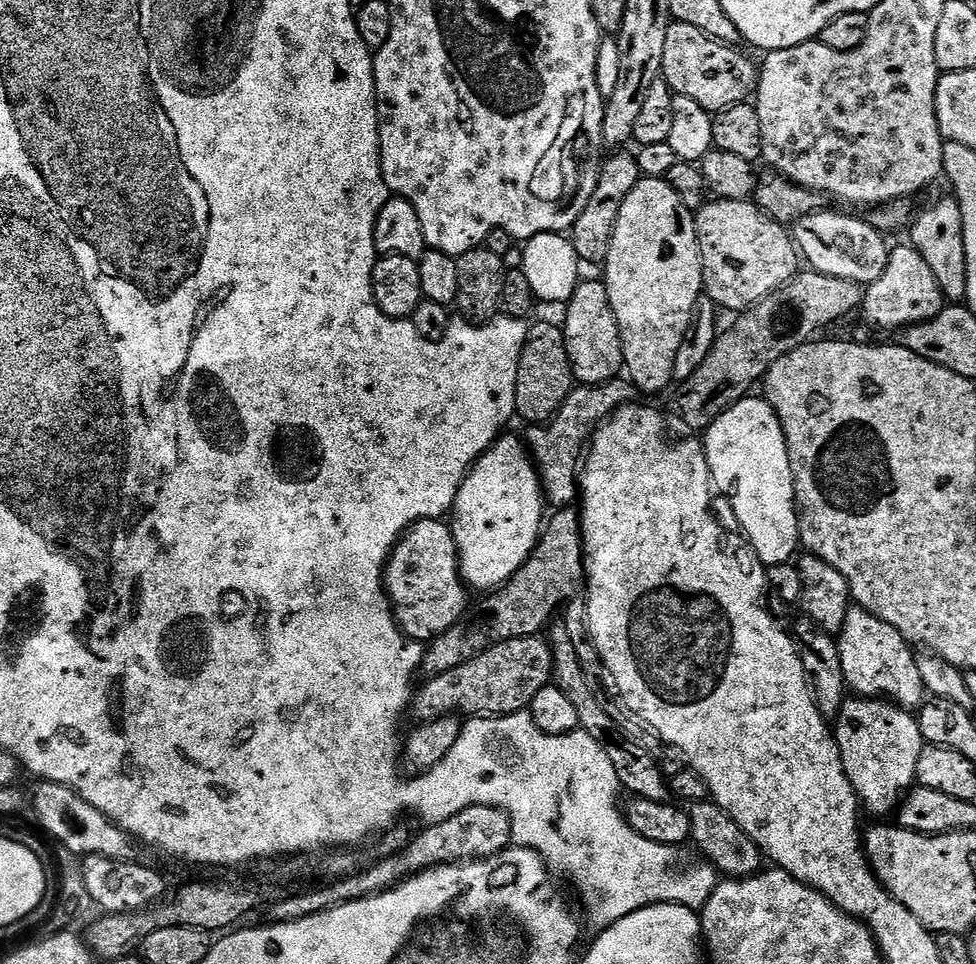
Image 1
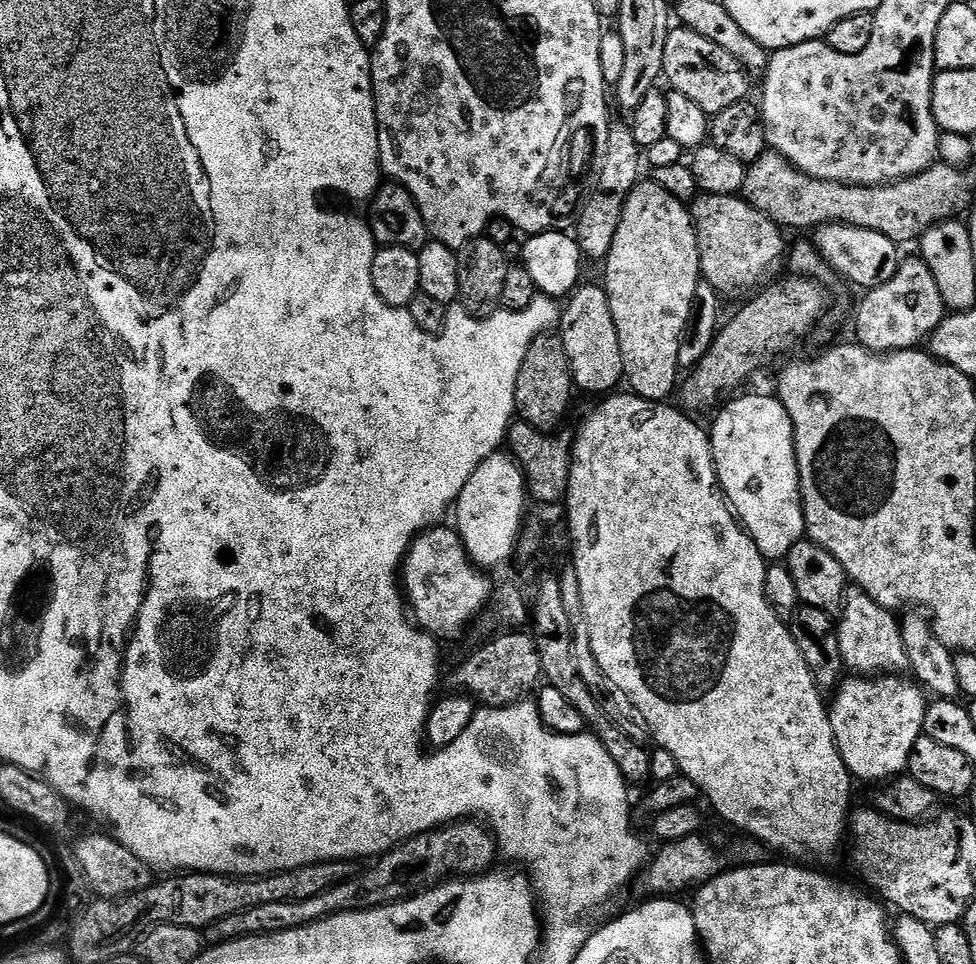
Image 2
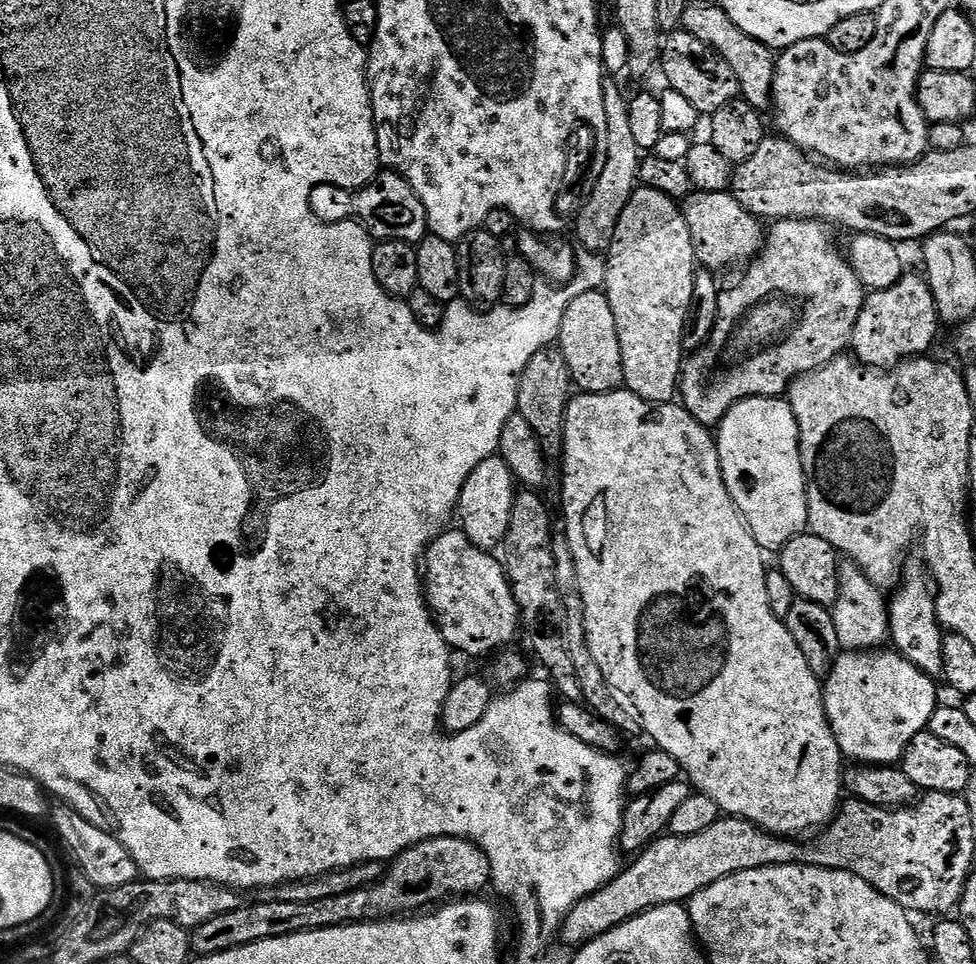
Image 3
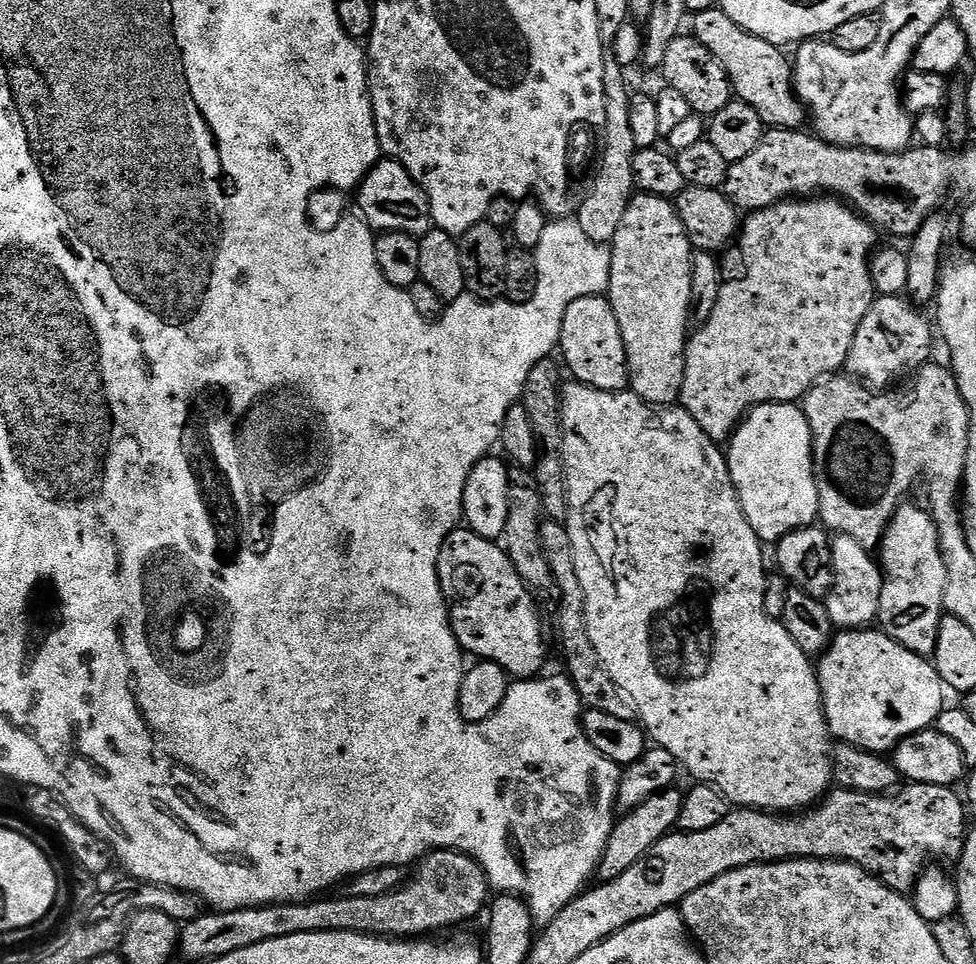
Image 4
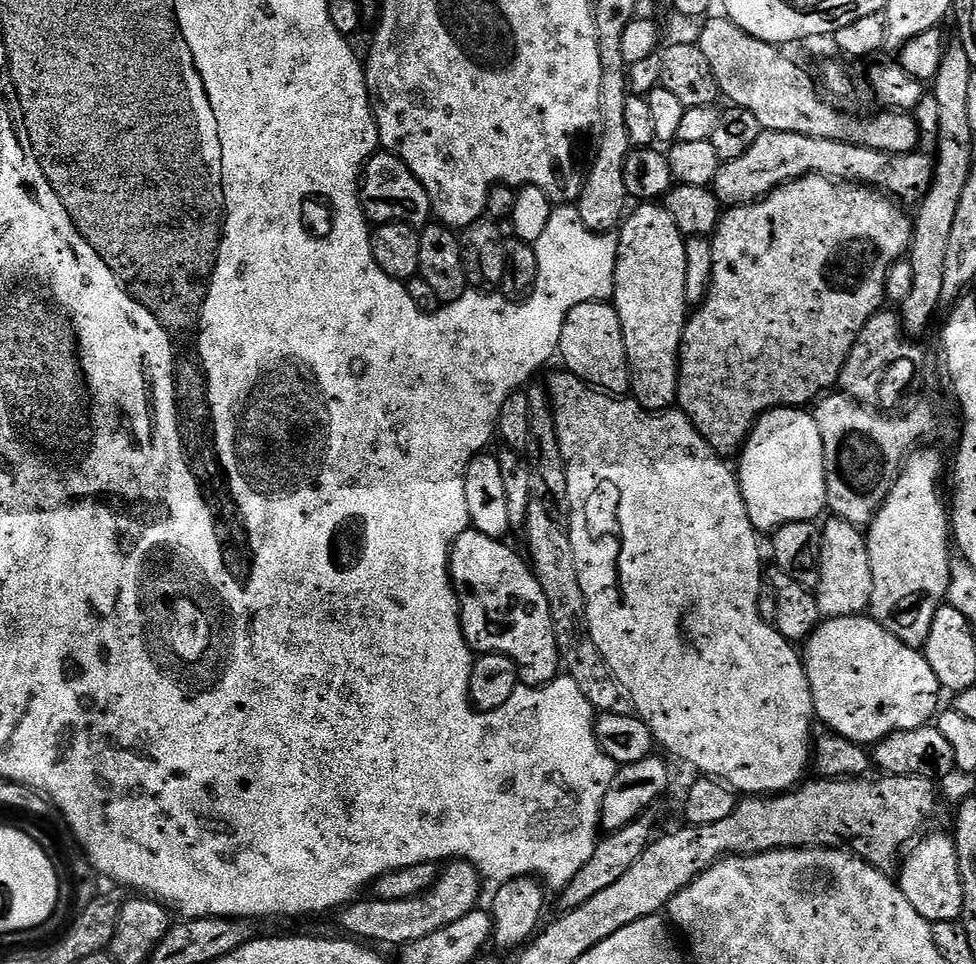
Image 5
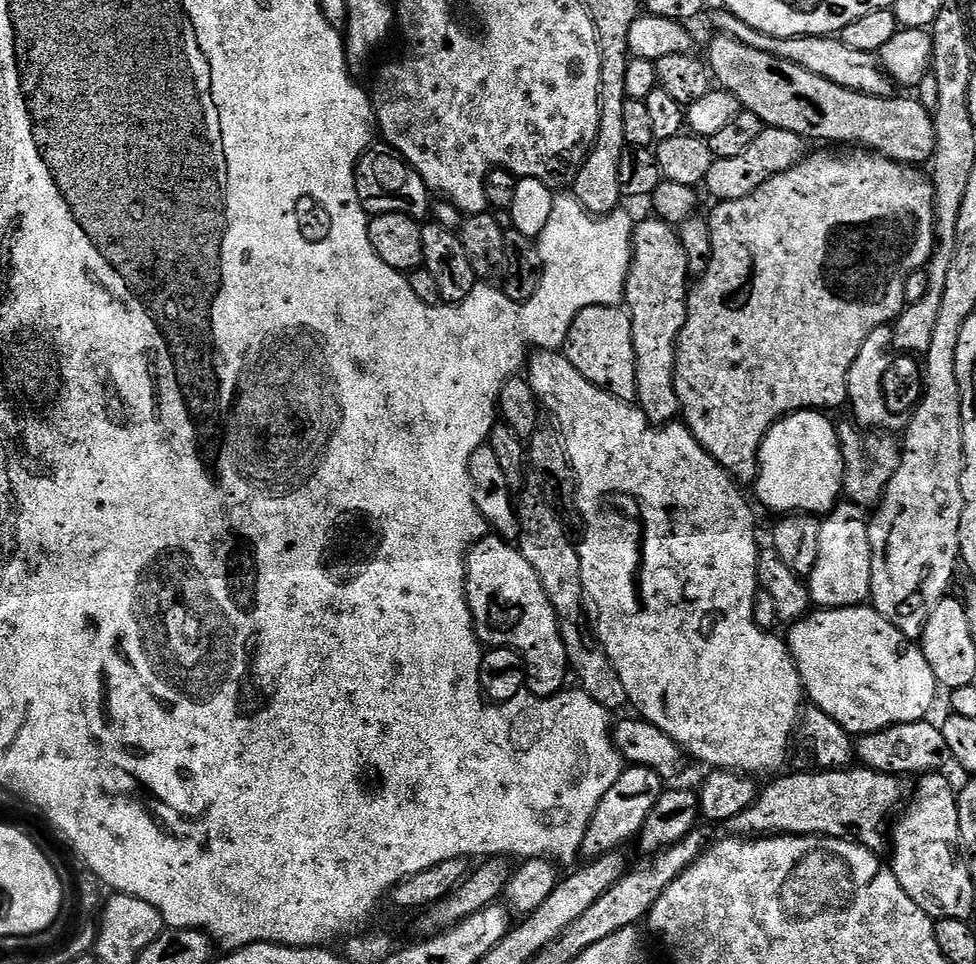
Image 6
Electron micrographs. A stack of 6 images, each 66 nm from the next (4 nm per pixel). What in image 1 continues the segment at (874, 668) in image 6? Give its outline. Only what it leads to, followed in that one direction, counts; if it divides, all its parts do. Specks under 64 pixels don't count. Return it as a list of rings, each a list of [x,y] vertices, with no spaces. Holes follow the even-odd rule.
[[[879,698],[845,699],[840,712],[834,717],[836,745],[846,770],[846,778],[856,792],[856,799],[872,818],[888,818],[899,808],[904,793],[916,784],[918,754],[922,754],[925,743],[919,719],[909,709]]]

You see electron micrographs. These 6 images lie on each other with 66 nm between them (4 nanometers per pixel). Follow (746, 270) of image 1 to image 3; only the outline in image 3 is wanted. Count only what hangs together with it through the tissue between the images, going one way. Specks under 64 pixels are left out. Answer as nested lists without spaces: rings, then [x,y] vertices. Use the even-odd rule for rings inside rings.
[[[693,191],[682,201],[682,211],[686,226],[690,226],[690,242],[694,246],[696,263],[704,270],[732,268],[735,264],[747,265],[756,259],[766,235],[761,221],[751,216],[727,192]]]

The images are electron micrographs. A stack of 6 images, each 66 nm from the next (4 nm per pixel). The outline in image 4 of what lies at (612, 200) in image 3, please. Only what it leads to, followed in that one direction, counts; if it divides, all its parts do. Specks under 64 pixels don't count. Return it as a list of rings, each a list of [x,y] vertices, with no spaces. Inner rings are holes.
[[[611,50],[604,53],[604,97],[606,98],[606,126],[604,127],[604,154],[600,158],[600,170],[596,174],[596,180],[592,183],[590,194],[586,202],[582,202],[580,211],[574,219],[580,223],[582,230],[599,244],[611,245],[614,234],[618,234],[618,225],[622,223],[622,217],[626,214],[626,206],[630,206],[634,195],[634,154],[637,146],[634,142],[634,133],[630,131],[630,102],[632,96],[628,92],[628,84],[624,81],[626,69],[618,61]]]

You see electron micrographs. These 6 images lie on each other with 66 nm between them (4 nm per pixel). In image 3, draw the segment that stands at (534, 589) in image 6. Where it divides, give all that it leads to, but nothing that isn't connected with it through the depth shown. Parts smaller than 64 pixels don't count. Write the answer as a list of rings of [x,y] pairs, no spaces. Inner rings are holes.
[[[445,530],[440,533],[439,536],[436,537],[435,540],[432,541],[431,544],[428,545],[426,551],[422,556],[422,579],[424,581],[424,594],[425,597],[433,611],[435,613],[435,621],[436,625],[440,627],[440,633],[442,634],[442,638],[445,642],[448,643],[449,649],[455,650],[457,653],[465,652],[468,656],[488,656],[491,657],[493,654],[507,649],[509,646],[515,645],[512,644],[522,632],[522,625],[520,622],[520,607],[518,606],[518,602],[514,598],[514,594],[512,593],[512,587],[510,586],[510,582],[508,581],[508,574],[504,570],[504,565],[501,563],[499,559],[496,560],[492,557],[493,553],[491,551],[485,550],[477,546],[474,542],[470,542],[470,538],[463,530],[455,530],[456,532],[452,532],[453,530]]]

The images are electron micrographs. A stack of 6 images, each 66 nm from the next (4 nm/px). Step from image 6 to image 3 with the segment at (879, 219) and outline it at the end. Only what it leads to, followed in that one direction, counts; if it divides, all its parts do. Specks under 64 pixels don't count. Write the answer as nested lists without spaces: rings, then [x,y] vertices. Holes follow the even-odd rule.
[[[823,220],[775,221],[767,229],[759,256],[747,265],[744,280],[721,291],[718,298],[720,316],[712,332],[711,346],[685,359],[678,393],[679,403],[704,428],[715,429],[728,411],[746,398],[783,397],[802,374],[818,370],[849,351],[854,322],[858,322],[858,314],[862,314],[866,289],[852,269],[851,260],[836,245],[832,232]],[[773,298],[787,298],[792,302],[804,300],[804,312],[802,308],[792,331],[783,340],[753,351],[749,360],[742,361],[725,376],[712,376],[720,356],[716,348],[727,346],[728,339],[731,336],[733,339],[737,331],[738,322],[751,308]]]

